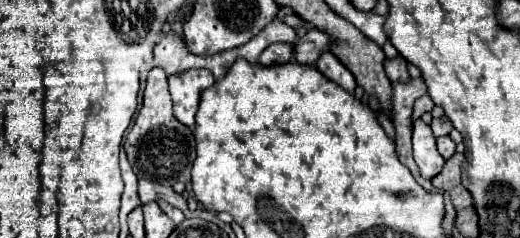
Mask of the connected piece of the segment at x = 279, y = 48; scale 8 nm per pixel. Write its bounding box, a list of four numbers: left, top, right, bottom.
[258,43,294,67]

